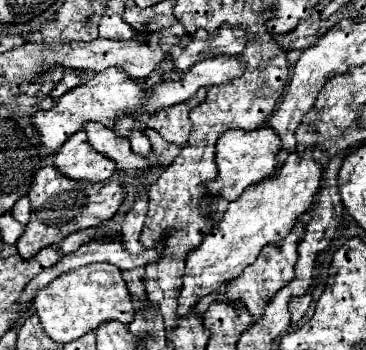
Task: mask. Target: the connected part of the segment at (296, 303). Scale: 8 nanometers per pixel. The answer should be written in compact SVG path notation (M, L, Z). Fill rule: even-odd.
M310 294L290 300L290 312L292 312L292 322L294 322L294 324L300 322L300 320L306 316L306 312L308 312L308 308L310 308L310 302L312 302L312 296L310 296Z

